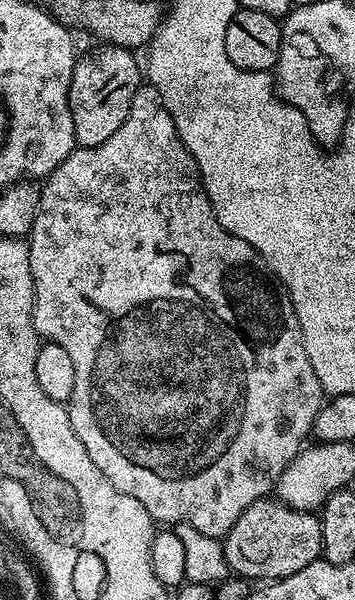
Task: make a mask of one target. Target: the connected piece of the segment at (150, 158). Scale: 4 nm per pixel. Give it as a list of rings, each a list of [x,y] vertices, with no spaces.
[[[137,90],[133,94],[131,111],[127,113],[125,122],[121,122],[121,126],[117,126],[117,130],[109,138],[105,138],[105,142],[101,142],[92,148],[76,147],[74,152],[71,152],[52,170],[51,175],[46,177],[45,183],[42,185],[39,193],[39,208],[36,210],[36,218],[29,233],[29,262],[31,263],[31,277],[35,283],[33,322],[35,323],[35,331],[44,341],[62,346],[69,354],[69,359],[73,361],[77,386],[73,386],[73,394],[65,407],[69,414],[69,422],[73,426],[77,438],[81,438],[81,446],[85,446],[85,454],[89,454],[89,458],[93,458],[93,466],[97,466],[97,470],[101,470],[101,474],[105,474],[107,481],[117,490],[121,490],[121,494],[129,494],[129,498],[137,498],[137,502],[141,502],[141,506],[145,506],[145,510],[150,514],[152,521],[164,520],[167,523],[164,525],[167,526],[188,524],[203,536],[223,538],[237,522],[237,518],[241,518],[245,509],[253,506],[253,502],[264,499],[270,493],[267,492],[270,488],[272,491],[273,485],[278,481],[281,473],[291,465],[291,459],[299,455],[305,444],[303,439],[308,439],[311,436],[313,422],[320,410],[323,409],[325,393],[313,366],[309,362],[309,354],[305,354],[305,342],[301,334],[299,319],[295,313],[295,304],[291,301],[291,295],[280,284],[278,276],[271,271],[271,267],[259,255],[257,249],[249,246],[249,242],[226,232],[221,226],[221,222],[217,222],[211,199],[207,196],[207,189],[203,187],[203,178],[199,174],[199,167],[195,165],[195,160],[189,154],[189,150],[181,142],[173,118],[157,99],[154,91],[143,91]]]

